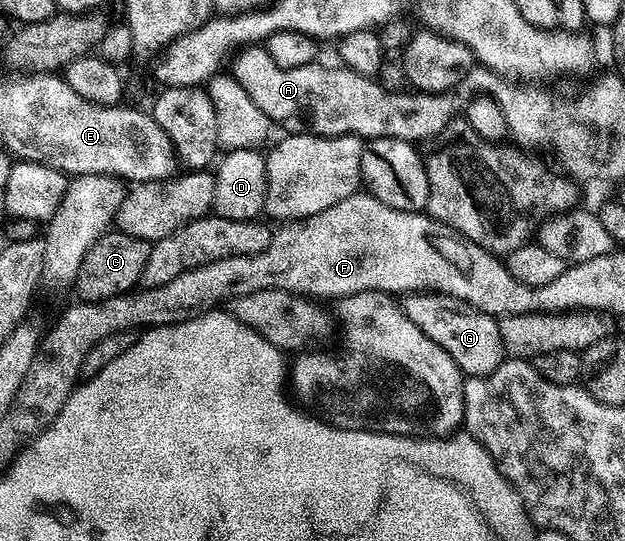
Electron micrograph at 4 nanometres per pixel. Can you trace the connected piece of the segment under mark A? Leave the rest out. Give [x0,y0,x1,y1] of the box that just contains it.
[229,45,456,144]

